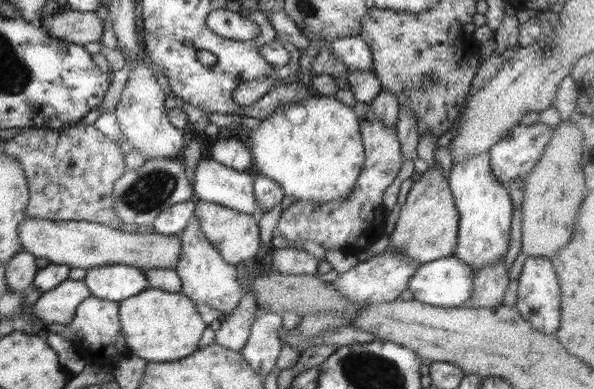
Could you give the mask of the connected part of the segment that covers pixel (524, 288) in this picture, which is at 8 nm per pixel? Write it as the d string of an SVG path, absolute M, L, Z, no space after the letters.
M527 256L517 281L516 310L523 319L526 319L537 331L543 332L545 335L559 329L559 305L561 303L559 281L557 281L555 269L549 259L543 256Z

